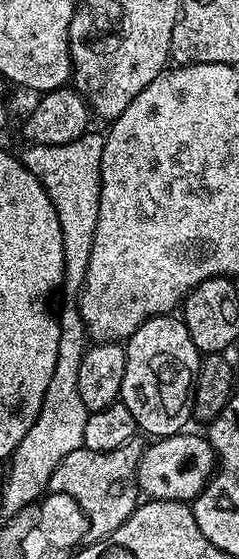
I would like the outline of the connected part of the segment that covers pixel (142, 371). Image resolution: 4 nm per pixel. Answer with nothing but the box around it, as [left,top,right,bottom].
[120,316,201,439]

